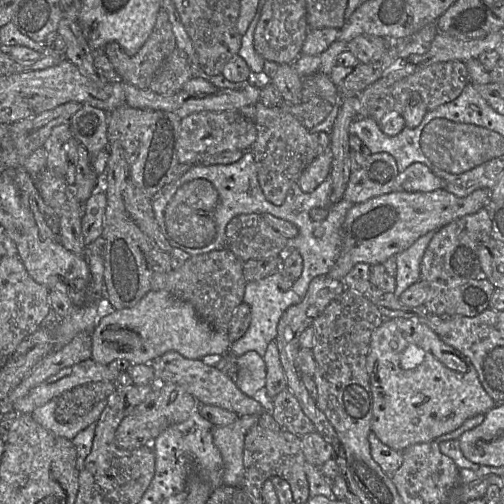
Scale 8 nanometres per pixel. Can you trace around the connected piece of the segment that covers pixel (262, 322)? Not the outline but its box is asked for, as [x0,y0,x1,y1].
[230,269,302,358]

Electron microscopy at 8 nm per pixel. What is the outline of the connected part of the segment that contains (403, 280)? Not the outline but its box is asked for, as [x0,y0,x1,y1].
[394,231,436,298]

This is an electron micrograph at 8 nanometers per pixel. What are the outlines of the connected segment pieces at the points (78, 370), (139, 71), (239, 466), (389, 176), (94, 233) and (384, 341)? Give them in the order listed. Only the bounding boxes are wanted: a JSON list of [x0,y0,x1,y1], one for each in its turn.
[[10,358,120,414],[103,8,176,89],[213,415,259,487],[343,152,398,204],[81,189,107,245],[366,319,496,451]]

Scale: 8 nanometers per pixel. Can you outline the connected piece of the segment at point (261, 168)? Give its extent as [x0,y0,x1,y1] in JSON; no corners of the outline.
[250,100,330,205]

